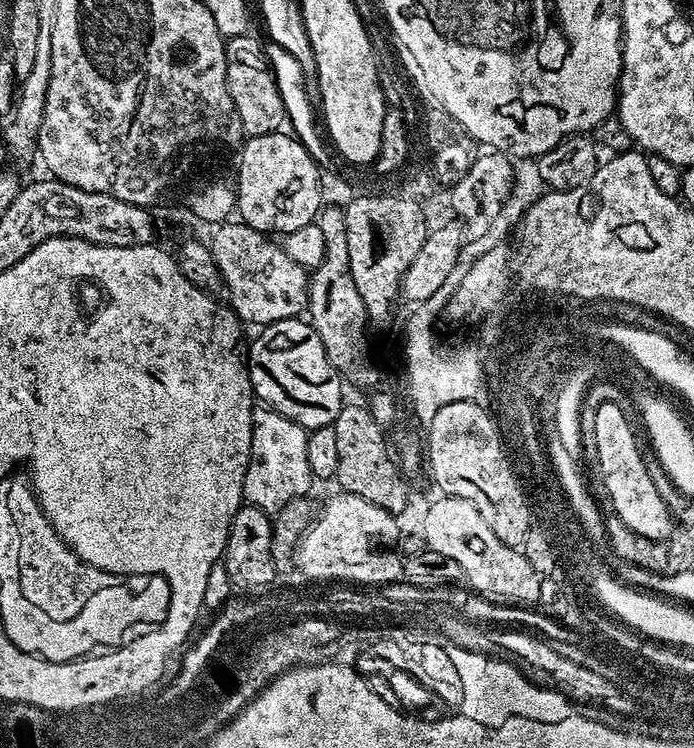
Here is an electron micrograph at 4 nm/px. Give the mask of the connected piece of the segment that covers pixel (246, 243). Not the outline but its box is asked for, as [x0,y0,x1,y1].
[210,222,309,326]

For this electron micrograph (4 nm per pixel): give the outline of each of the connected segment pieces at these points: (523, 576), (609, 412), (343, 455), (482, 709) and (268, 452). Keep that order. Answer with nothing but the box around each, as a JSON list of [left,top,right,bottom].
[[422,495,542,606],[592,402,672,541],[330,403,408,514],[447,643,574,731],[244,406,314,514]]

